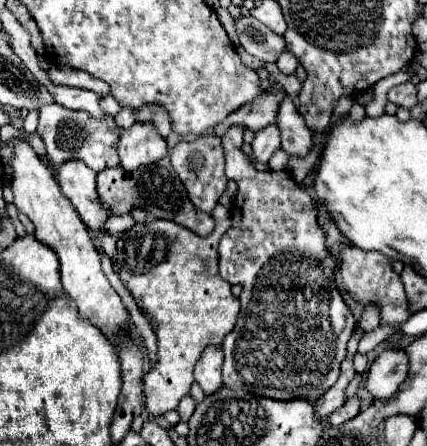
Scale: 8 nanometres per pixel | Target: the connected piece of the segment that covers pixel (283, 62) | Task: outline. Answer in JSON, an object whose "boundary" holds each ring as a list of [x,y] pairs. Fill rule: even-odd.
{"boundary":[[[285,51],[285,53],[277,59],[277,67],[279,67],[279,71],[285,73],[285,75],[293,75],[295,69],[297,69],[297,65],[299,65],[299,61],[297,61],[295,55],[289,53],[289,51]]]}

